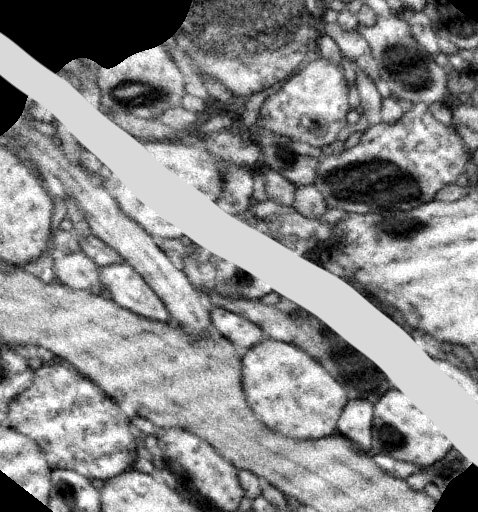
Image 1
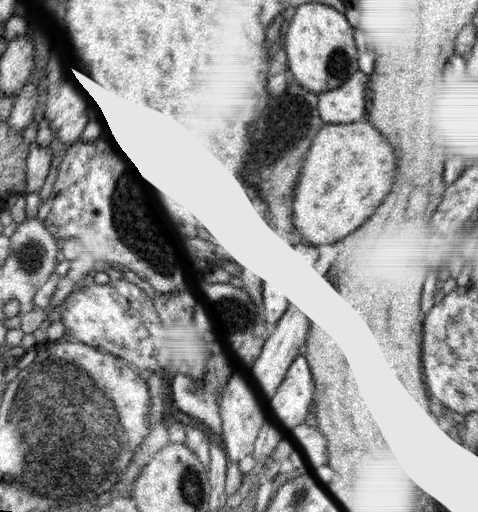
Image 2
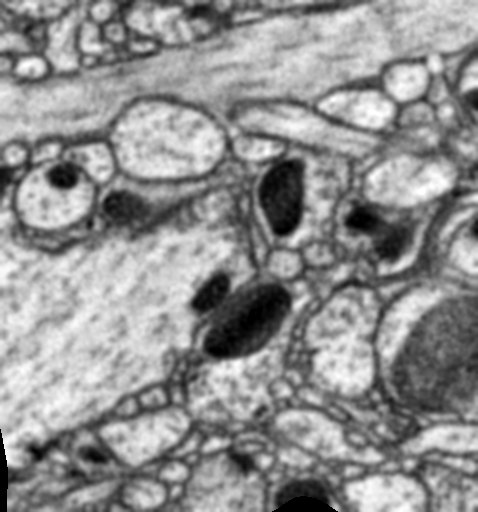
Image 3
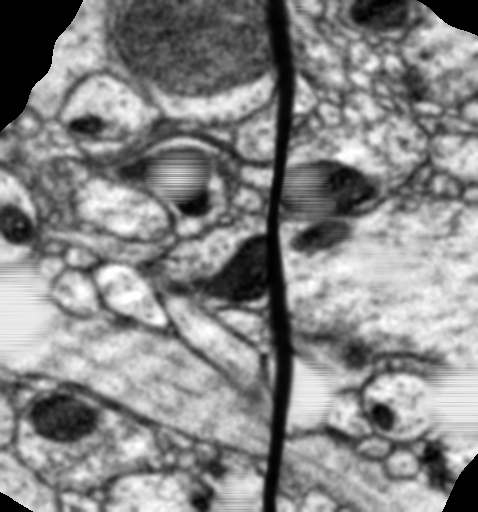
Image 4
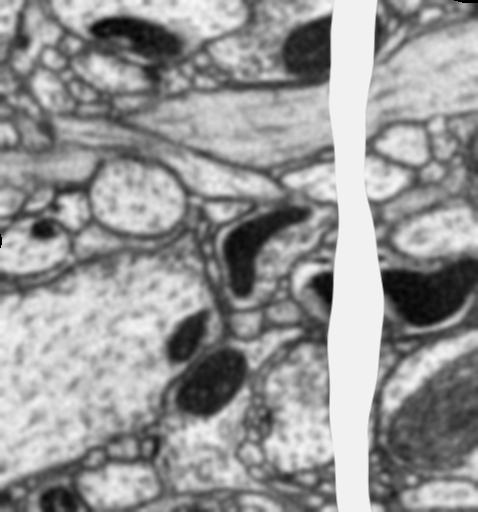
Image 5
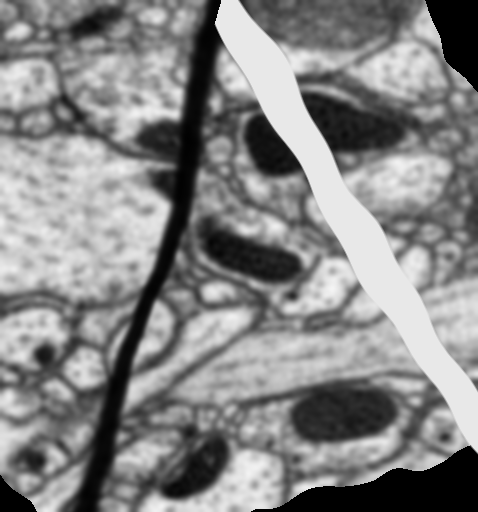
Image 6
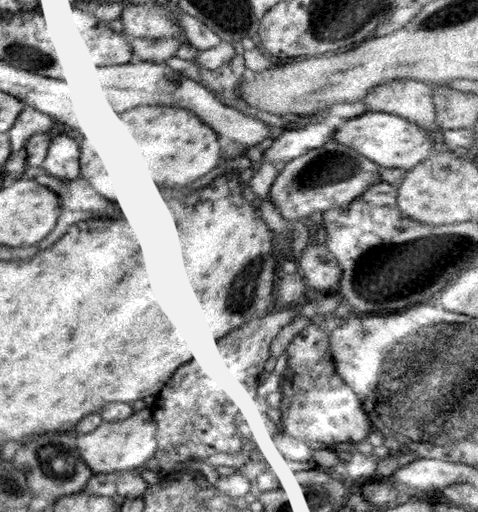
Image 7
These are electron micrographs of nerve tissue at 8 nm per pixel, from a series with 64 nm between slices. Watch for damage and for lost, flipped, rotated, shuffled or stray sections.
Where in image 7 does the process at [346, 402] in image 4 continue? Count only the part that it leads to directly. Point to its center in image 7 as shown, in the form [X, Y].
[62, 160]

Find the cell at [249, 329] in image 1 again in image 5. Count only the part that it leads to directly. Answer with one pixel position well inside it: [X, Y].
[219, 212]

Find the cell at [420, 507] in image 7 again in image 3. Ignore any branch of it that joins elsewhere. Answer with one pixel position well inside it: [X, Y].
[395, 500]

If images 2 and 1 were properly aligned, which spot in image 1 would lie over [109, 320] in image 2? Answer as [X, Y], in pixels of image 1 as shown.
[315, 96]

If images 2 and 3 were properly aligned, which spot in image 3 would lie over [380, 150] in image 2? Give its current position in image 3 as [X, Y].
[133, 119]

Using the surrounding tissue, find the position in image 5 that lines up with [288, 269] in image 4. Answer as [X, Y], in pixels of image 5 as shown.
[181, 301]

